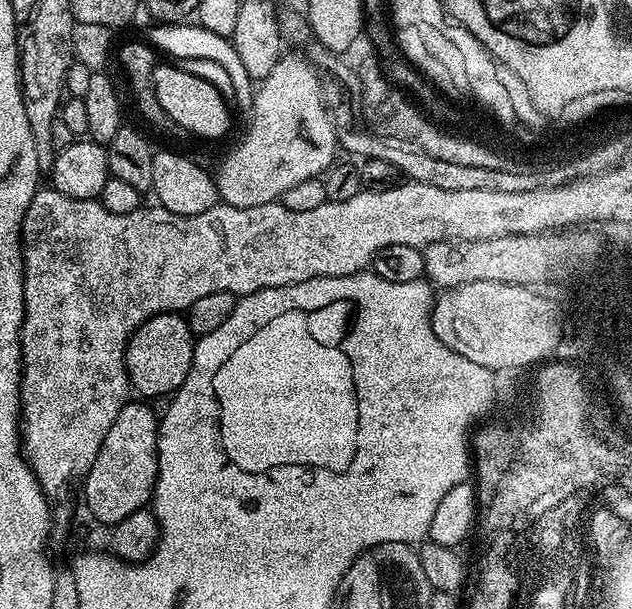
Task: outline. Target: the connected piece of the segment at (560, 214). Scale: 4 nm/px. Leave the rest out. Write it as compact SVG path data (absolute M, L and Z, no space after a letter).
M600 174L594 178L579 179L576 182L568 183L566 186L545 189L543 191L532 192L488 192L488 191L445 191L442 188L429 186L428 183L420 183L411 180L403 181L401 184L392 187L390 190L366 190L356 196L352 196L350 200L344 203L322 202L320 208L312 208L312 212L292 212L288 208L282 206L281 201L269 202L268 204L260 204L256 208L236 208L219 204L208 208L204 212L200 212L196 216L180 216L162 209L161 206L151 205L151 210L139 208L128 212L127 214L113 214L108 212L108 208L102 206L101 201L89 198L88 200L76 200L72 196L64 196L59 190L53 188L40 188L34 193L34 199L28 204L26 214L22 218L22 271L24 272L24 316L22 317L22 405L20 407L20 441L24 451L26 463L30 465L30 470L36 476L36 480L40 484L42 493L47 496L53 494L62 494L69 488L70 482L85 479L86 474L92 468L92 464L96 460L96 456L100 452L100 444L104 444L104 436L108 436L108 428L112 428L112 420L116 420L116 416L122 409L125 408L128 399L132 394L130 385L130 377L126 371L126 344L130 337L138 329L140 324L144 324L149 318L154 318L158 314L169 314L171 312L185 312L190 309L192 304L196 304L196 300L200 300L200 296L208 296L212 292L228 292L235 296L243 294L251 294L257 290L267 290L268 288L276 288L277 286L295 286L304 280L312 280L313 278L327 278L328 276L344 276L345 274L356 274L365 271L369 267L370 262L374 258L376 252L380 252L380 248L388 248L388 244L408 244L425 248L432 242L445 242L447 240L473 240L475 238L499 238L500 236L508 236L509 234L540 234L543 232L558 232L563 228L574 228L579 224L590 224L586 222L598 222L610 220L614 215L614 210L610 210L610 206L614 206L614 178L610 178L607 174Z

